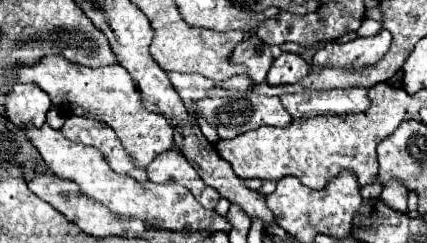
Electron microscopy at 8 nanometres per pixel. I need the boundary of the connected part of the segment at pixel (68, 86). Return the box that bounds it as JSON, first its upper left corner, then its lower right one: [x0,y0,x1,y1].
[17,55,173,167]

